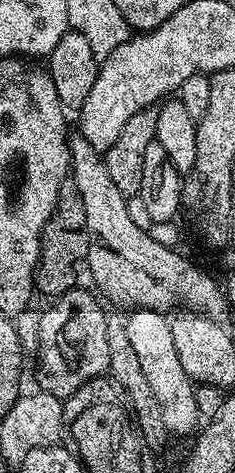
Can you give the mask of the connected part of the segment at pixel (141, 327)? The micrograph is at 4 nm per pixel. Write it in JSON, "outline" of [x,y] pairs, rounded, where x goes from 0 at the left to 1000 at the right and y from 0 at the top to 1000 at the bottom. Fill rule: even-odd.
{"outline":[[[574,653],[536,668],[532,681],[549,723],[591,757],[600,782],[617,786],[617,799],[651,820],[651,839],[668,839],[668,856],[685,856],[685,884],[702,890],[702,907],[732,922],[809,922],[855,894],[830,846],[834,812],[813,808],[804,789],[787,789],[787,778],[753,755],[753,736],[736,732],[728,674],[677,658]]]}

